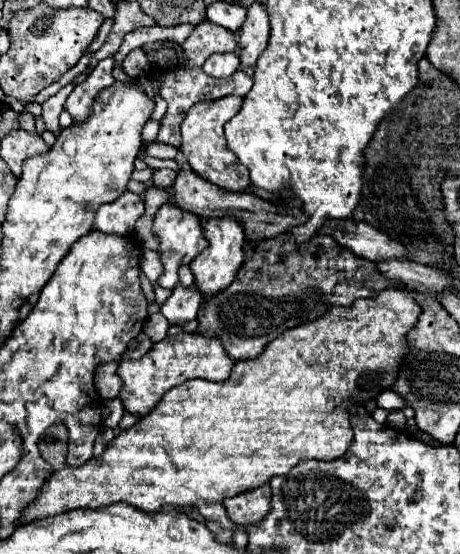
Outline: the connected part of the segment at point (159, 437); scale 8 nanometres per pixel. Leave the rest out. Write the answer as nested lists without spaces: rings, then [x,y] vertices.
[[[388,288],[384,292],[380,292],[378,296],[374,298],[366,298],[366,300],[356,300],[350,308],[342,308],[342,306],[334,306],[332,310],[328,310],[322,318],[318,318],[316,322],[312,324],[306,324],[306,326],[298,326],[294,330],[286,330],[286,334],[278,336],[274,342],[270,342],[270,346],[266,346],[266,350],[258,356],[258,358],[252,358],[252,360],[242,360],[242,362],[236,362],[228,382],[206,382],[206,380],[190,380],[190,382],[184,382],[180,386],[174,386],[174,390],[166,392],[164,398],[154,406],[154,410],[146,416],[142,416],[132,428],[128,430],[122,430],[114,440],[108,445],[104,454],[102,454],[102,460],[100,460],[100,474],[82,474],[82,466],[68,466],[66,464],[66,452],[64,452],[64,442],[66,438],[60,436],[52,442],[42,442],[40,444],[40,450],[42,450],[42,456],[46,456],[46,462],[54,468],[54,472],[44,480],[44,486],[40,488],[36,500],[32,504],[28,504],[24,510],[22,510],[22,520],[18,526],[22,524],[28,524],[28,522],[34,522],[34,520],[40,520],[40,518],[48,518],[48,516],[56,516],[56,514],[64,514],[64,512],[70,512],[70,510],[76,510],[76,508],[102,508],[102,506],[110,506],[110,504],[116,504],[116,502],[126,502],[134,508],[140,508],[144,512],[158,512],[162,506],[176,506],[176,508],[196,508],[198,504],[206,504],[206,502],[224,502],[224,498],[230,498],[230,496],[238,496],[246,490],[252,490],[252,488],[260,488],[264,484],[268,484],[268,480],[272,476],[284,476],[288,474],[296,464],[300,462],[306,462],[306,460],[336,460],[340,458],[350,442],[352,442],[352,430],[350,430],[350,418],[348,418],[348,406],[350,406],[350,398],[358,400],[360,404],[364,400],[370,400],[370,398],[376,398],[380,392],[388,390],[398,374],[398,364],[402,362],[402,358],[408,354],[408,346],[406,346],[406,332],[416,324],[418,320],[418,314],[420,314],[420,306],[414,302],[414,298],[408,296],[408,292],[404,290],[394,290],[394,288]]]

